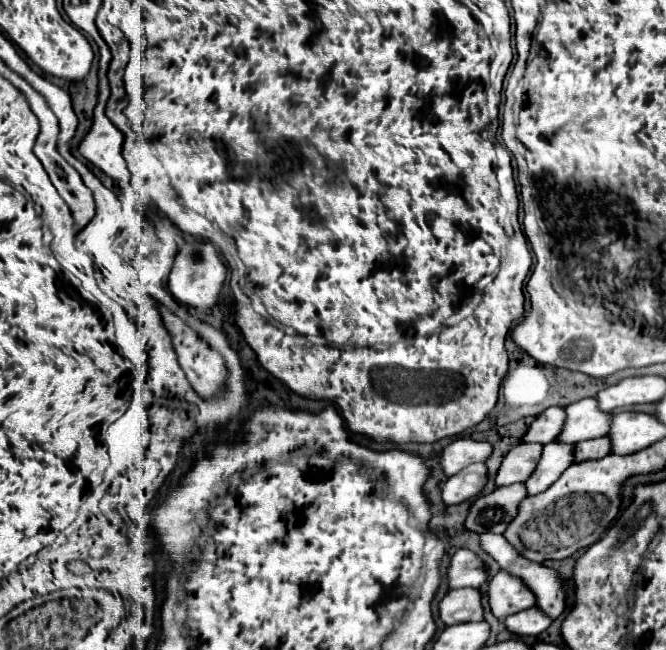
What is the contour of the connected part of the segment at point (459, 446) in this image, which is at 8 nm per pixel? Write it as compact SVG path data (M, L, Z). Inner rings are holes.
M457 438L441 452L441 470L445 476L453 476L467 464L485 462L491 454L491 444L475 442L471 438Z

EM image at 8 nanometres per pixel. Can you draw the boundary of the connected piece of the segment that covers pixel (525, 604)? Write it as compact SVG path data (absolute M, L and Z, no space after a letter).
M497 572L489 580L487 600L493 616L501 620L509 614L535 606L535 598L531 592L527 592L527 586L521 580L515 580L515 576L507 576L505 572Z

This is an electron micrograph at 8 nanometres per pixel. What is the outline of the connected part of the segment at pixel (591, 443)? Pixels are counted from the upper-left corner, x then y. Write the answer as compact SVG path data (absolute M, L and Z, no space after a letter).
M607 436L597 440L587 440L583 444L575 444L573 448L573 462L585 462L585 460L599 460L607 456L611 450L611 442Z

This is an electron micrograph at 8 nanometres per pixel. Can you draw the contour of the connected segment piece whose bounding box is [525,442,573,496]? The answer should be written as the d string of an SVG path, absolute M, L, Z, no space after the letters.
M545 444L543 454L539 458L539 464L535 466L533 474L525 480L527 496L539 494L547 490L559 476L565 472L567 466L571 466L571 448L567 444Z

